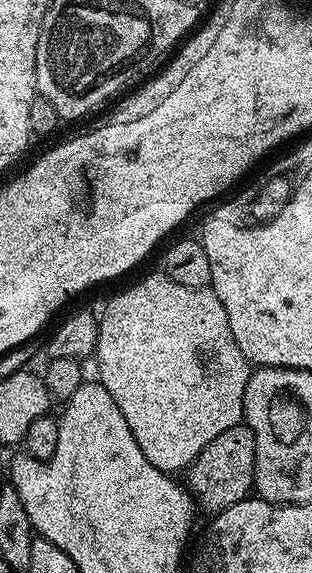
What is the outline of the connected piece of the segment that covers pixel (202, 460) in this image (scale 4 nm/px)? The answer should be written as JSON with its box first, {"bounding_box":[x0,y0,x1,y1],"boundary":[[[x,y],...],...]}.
{"bounding_box":[186,425,256,513],"boundary":[[[246,425],[226,429],[219,437],[214,437],[206,449],[186,468],[186,486],[192,492],[199,510],[219,513],[238,505],[238,501],[249,498],[254,481],[254,453],[256,442],[254,433]]]}

